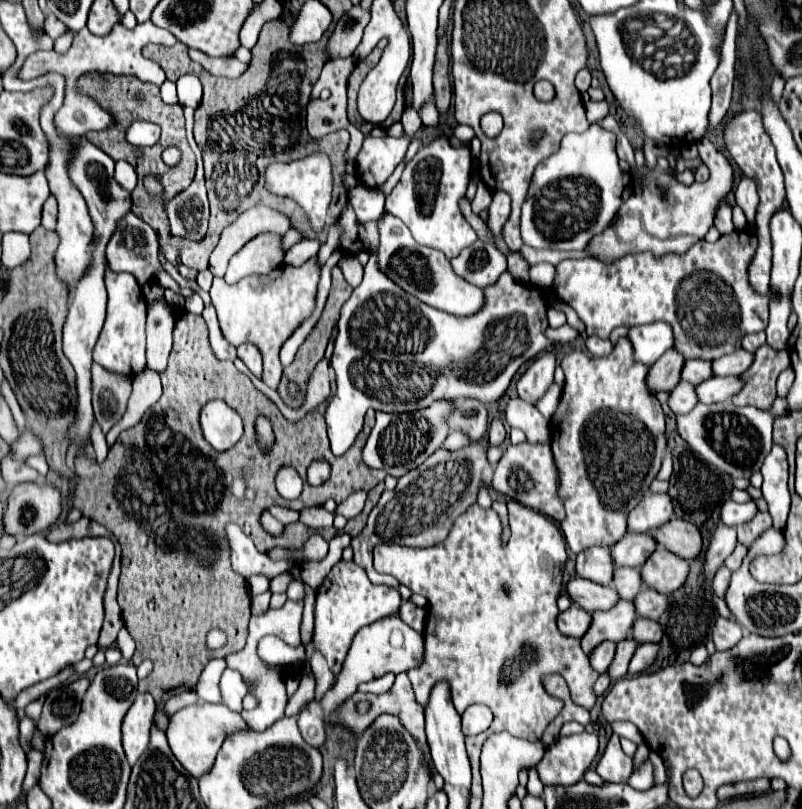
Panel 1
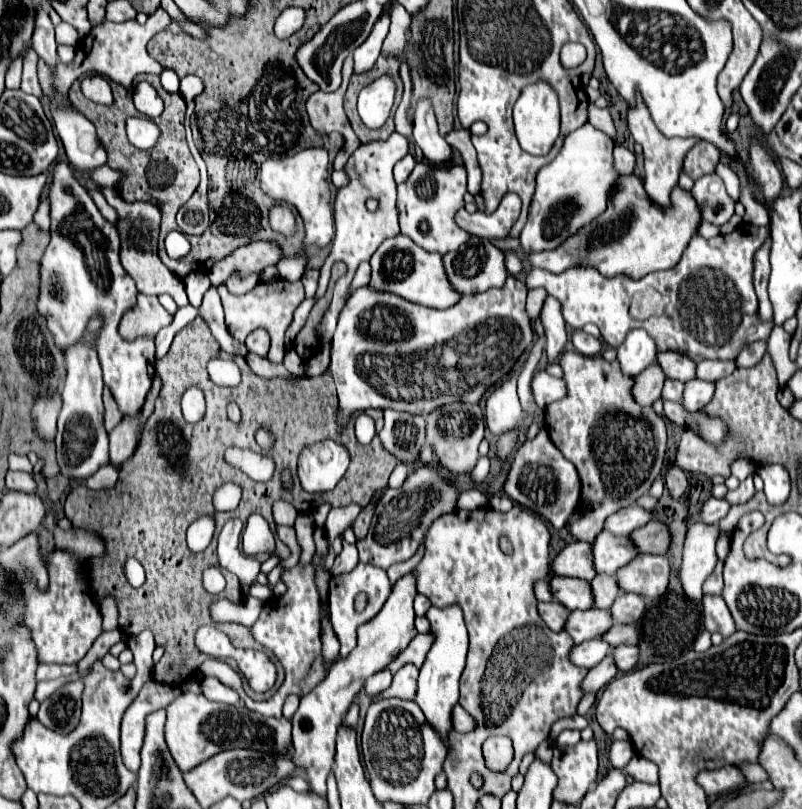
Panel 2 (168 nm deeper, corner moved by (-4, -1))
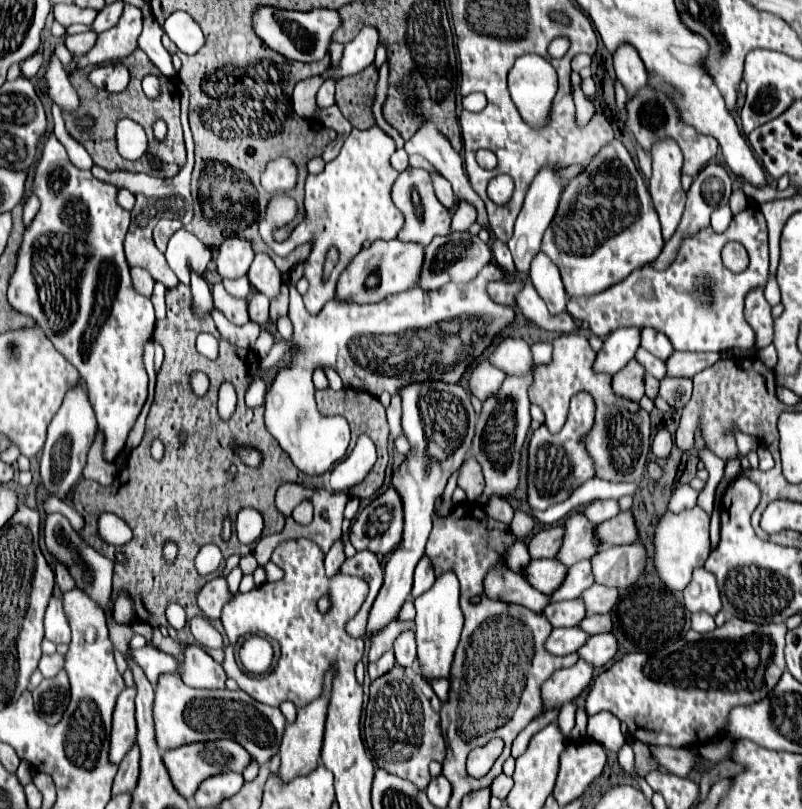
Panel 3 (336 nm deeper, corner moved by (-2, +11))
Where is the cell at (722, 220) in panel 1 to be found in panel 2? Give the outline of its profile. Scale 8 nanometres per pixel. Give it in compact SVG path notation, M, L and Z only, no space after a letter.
M706 174L700 180L696 180L690 194L700 208L702 220L714 226L722 226L732 218L734 200L728 196L724 182L718 174Z

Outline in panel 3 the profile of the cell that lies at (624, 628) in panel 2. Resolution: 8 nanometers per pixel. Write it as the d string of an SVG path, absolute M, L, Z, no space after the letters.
M596 614L586 616L580 622L580 628L588 634L600 634L600 632L612 632L612 616L610 614Z

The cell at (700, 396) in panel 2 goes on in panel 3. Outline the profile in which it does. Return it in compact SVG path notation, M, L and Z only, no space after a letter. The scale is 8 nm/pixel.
M664 378L660 380L660 394L654 400L656 408L662 412L682 410L692 398L692 380L690 378Z

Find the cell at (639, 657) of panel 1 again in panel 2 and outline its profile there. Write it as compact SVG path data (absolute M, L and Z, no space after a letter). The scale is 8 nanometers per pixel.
M614 646L610 648L610 656L614 658L614 664L620 672L628 672L638 662L638 648L636 646Z

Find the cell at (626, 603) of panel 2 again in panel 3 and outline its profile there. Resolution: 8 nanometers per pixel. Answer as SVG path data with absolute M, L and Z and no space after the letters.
M594 584L582 594L582 600L586 604L588 614L604 614L604 612L612 612L618 606L620 594L616 588Z

